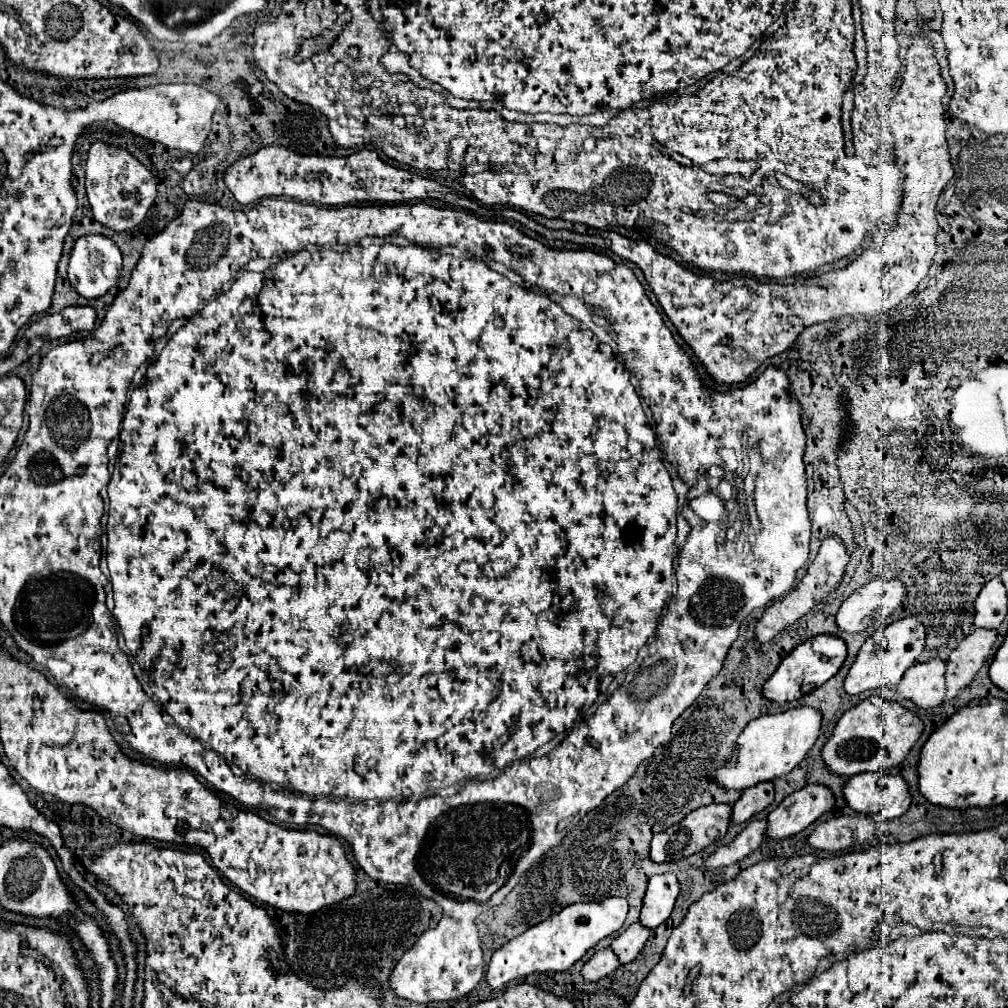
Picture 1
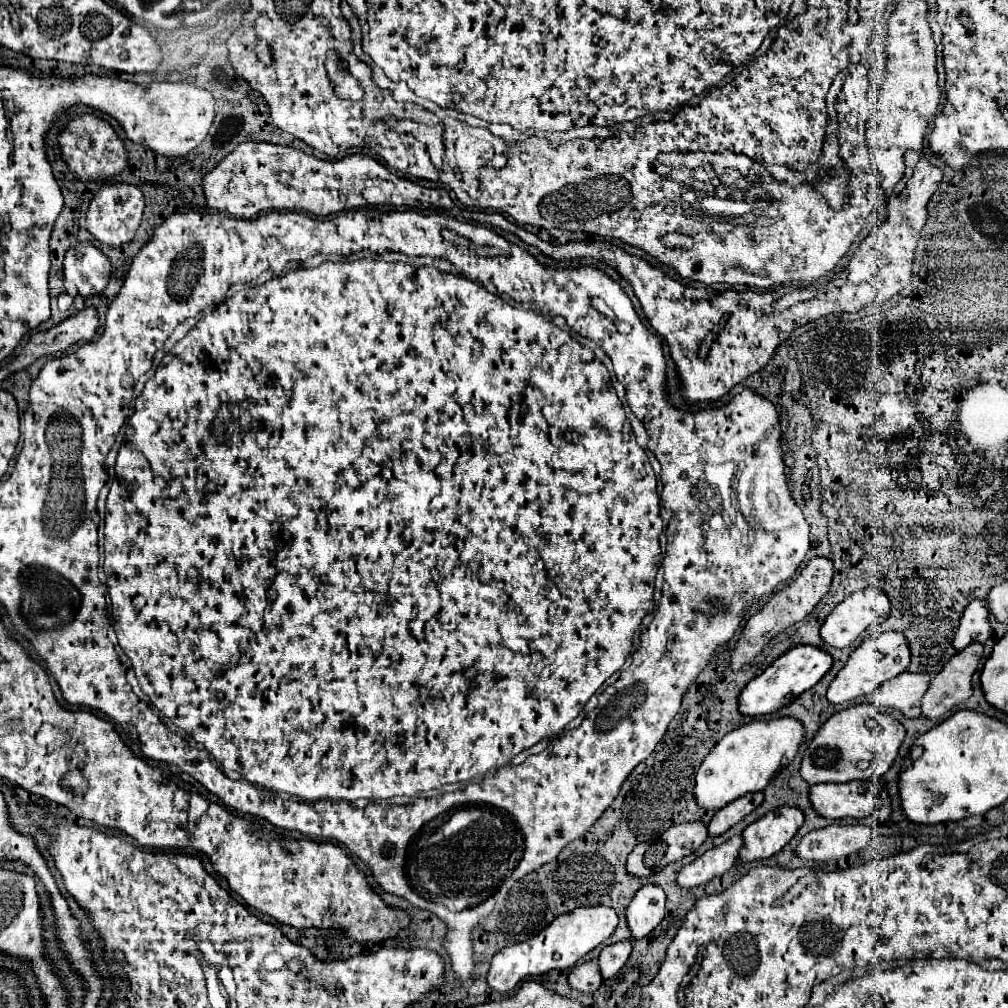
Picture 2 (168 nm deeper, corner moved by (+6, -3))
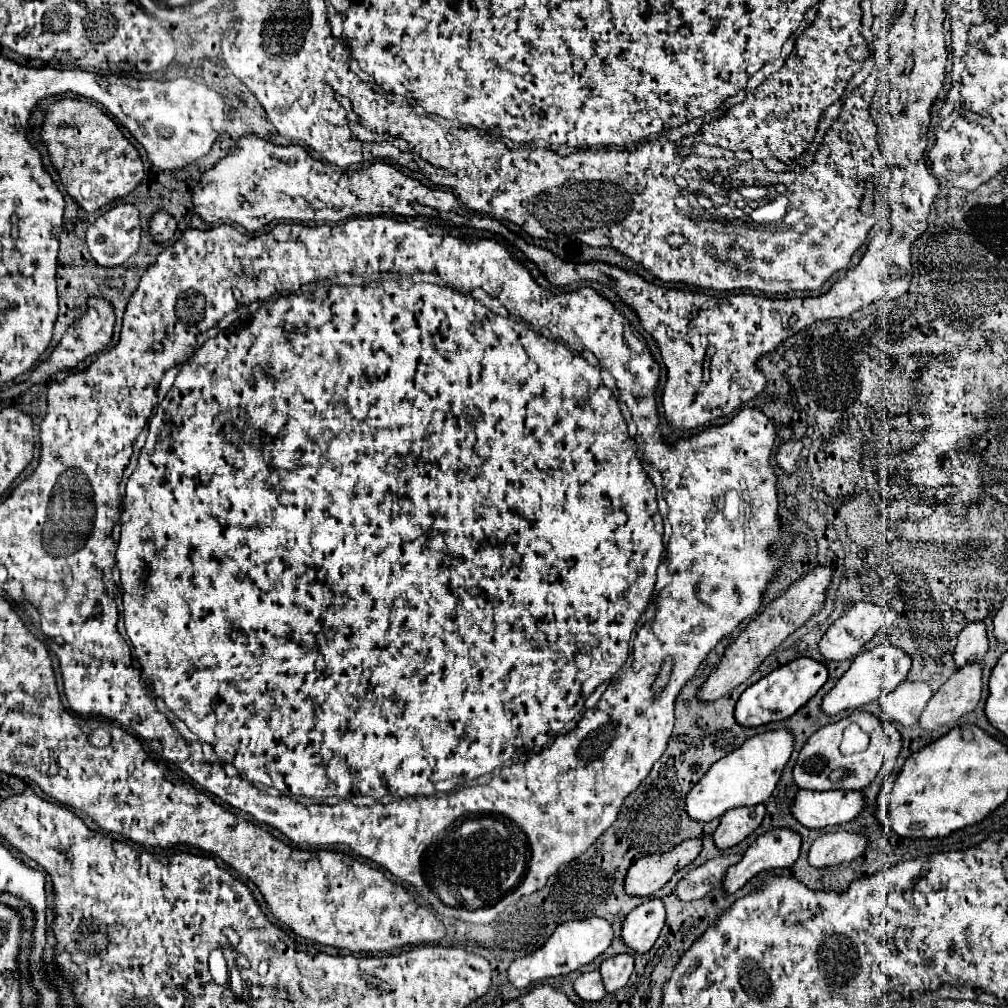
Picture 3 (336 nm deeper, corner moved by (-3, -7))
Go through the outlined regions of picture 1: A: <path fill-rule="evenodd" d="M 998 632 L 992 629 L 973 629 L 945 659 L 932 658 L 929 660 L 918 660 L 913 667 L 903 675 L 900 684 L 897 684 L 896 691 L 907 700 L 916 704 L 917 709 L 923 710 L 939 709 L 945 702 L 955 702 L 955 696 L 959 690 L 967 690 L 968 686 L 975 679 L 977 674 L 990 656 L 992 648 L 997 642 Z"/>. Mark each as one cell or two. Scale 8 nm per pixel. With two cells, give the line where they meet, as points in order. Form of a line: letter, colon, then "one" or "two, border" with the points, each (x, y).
A: two, border (945, 659), (945, 680), (944, 700)

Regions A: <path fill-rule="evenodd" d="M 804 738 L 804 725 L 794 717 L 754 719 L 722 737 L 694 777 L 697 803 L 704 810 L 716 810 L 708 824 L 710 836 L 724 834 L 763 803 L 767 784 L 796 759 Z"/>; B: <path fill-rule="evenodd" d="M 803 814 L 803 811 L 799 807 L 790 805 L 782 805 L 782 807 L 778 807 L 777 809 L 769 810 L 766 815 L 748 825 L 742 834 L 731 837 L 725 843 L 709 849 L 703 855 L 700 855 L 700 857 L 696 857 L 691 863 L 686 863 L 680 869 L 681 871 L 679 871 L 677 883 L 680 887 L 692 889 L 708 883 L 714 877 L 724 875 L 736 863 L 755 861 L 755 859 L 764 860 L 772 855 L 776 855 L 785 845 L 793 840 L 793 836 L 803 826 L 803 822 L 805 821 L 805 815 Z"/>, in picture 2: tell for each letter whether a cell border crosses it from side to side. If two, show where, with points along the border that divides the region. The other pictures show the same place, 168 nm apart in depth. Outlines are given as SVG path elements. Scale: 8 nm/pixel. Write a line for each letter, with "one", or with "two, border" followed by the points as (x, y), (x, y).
A: two, border (763, 792), (759, 790), (743, 794), (716, 810)
B: two, border (742, 834), (743, 846), (737, 856), (739, 862)

